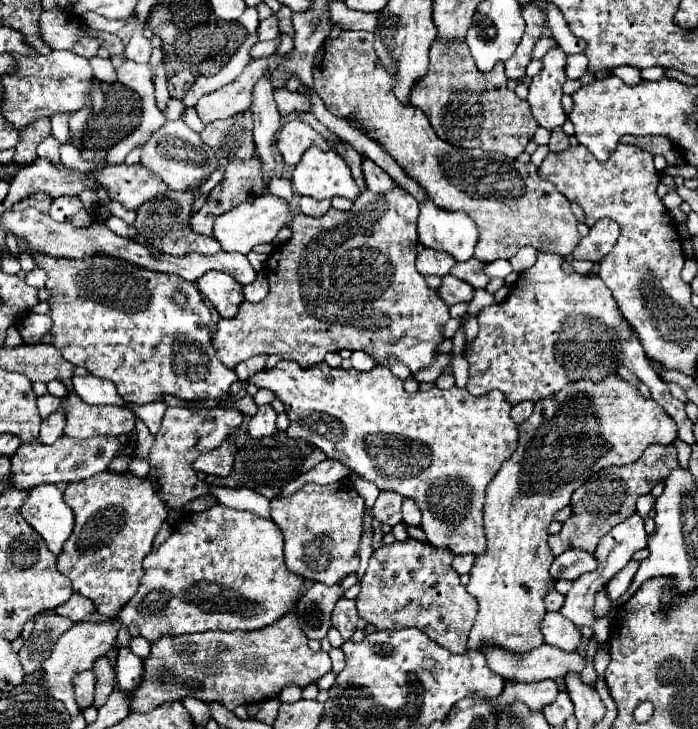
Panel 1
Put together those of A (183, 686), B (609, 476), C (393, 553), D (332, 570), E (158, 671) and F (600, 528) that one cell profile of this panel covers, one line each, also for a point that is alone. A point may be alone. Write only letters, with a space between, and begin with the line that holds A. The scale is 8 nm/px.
A E
B F
C
D

